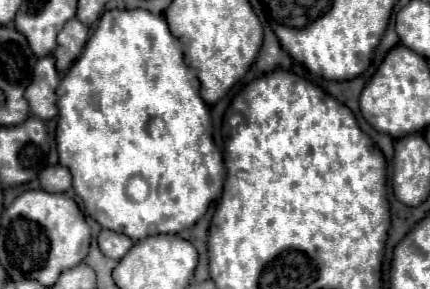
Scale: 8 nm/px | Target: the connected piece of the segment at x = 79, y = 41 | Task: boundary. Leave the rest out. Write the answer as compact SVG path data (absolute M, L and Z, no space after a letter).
M72 18L64 24L62 32L58 34L58 46L54 50L58 72L66 72L70 68L70 64L82 52L86 38L88 38L88 28L82 22L78 22L76 18Z

